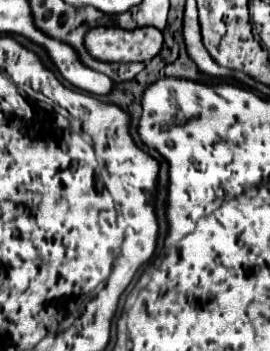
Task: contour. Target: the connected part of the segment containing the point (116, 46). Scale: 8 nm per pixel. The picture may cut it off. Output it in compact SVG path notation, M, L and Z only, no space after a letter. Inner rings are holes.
M94 27L84 37L86 51L104 63L146 63L162 49L162 33L154 27L126 31L120 27Z

